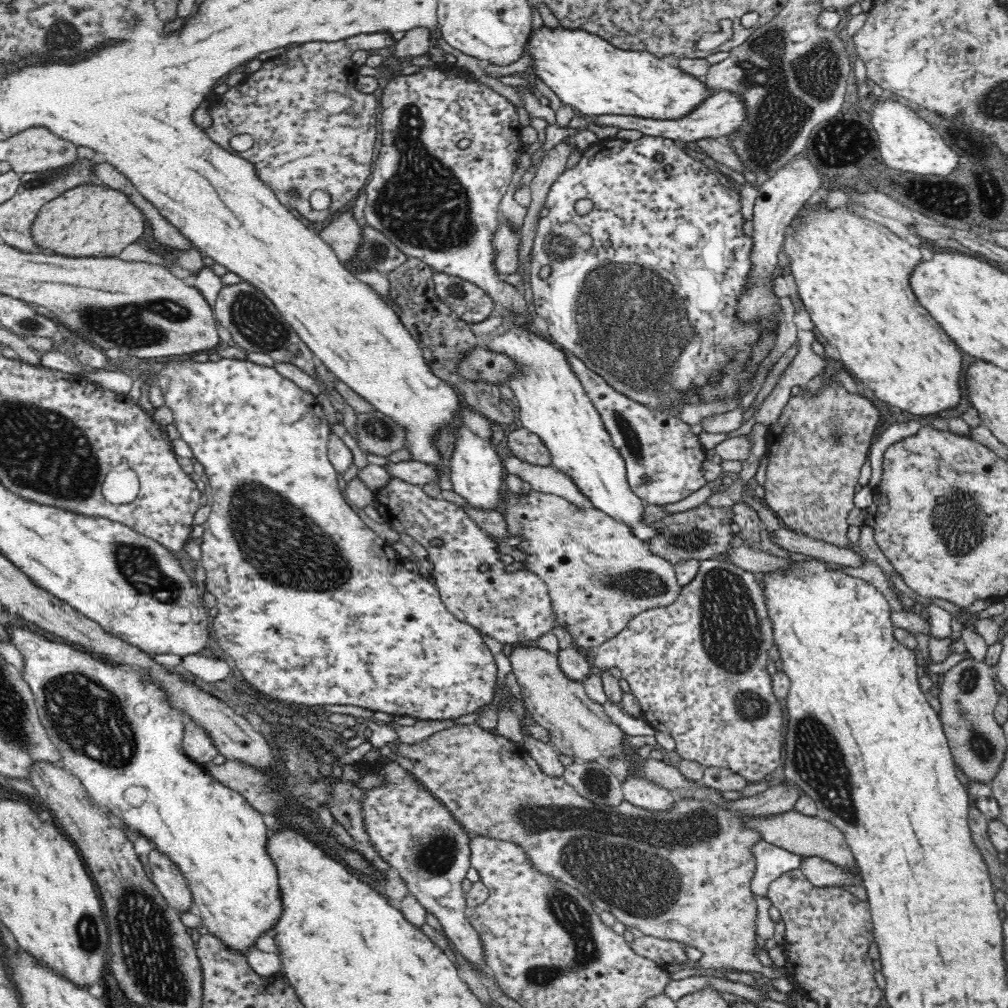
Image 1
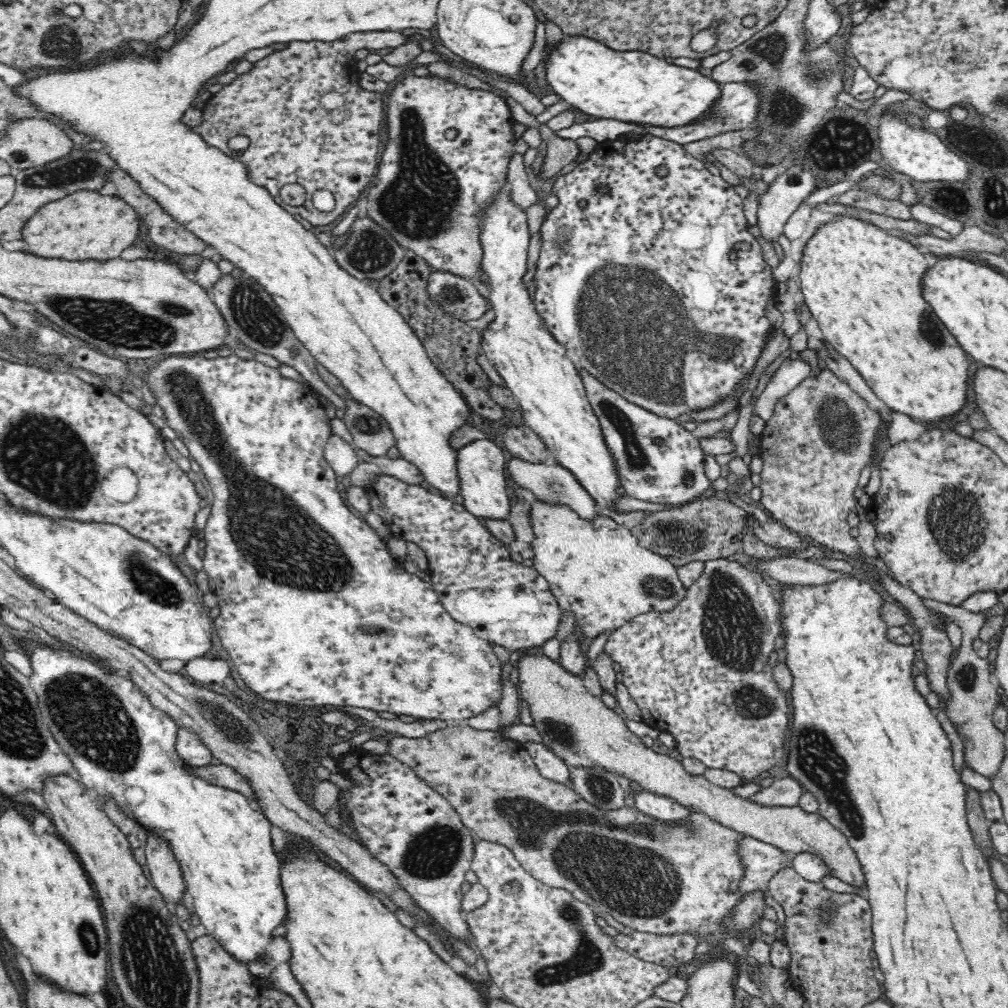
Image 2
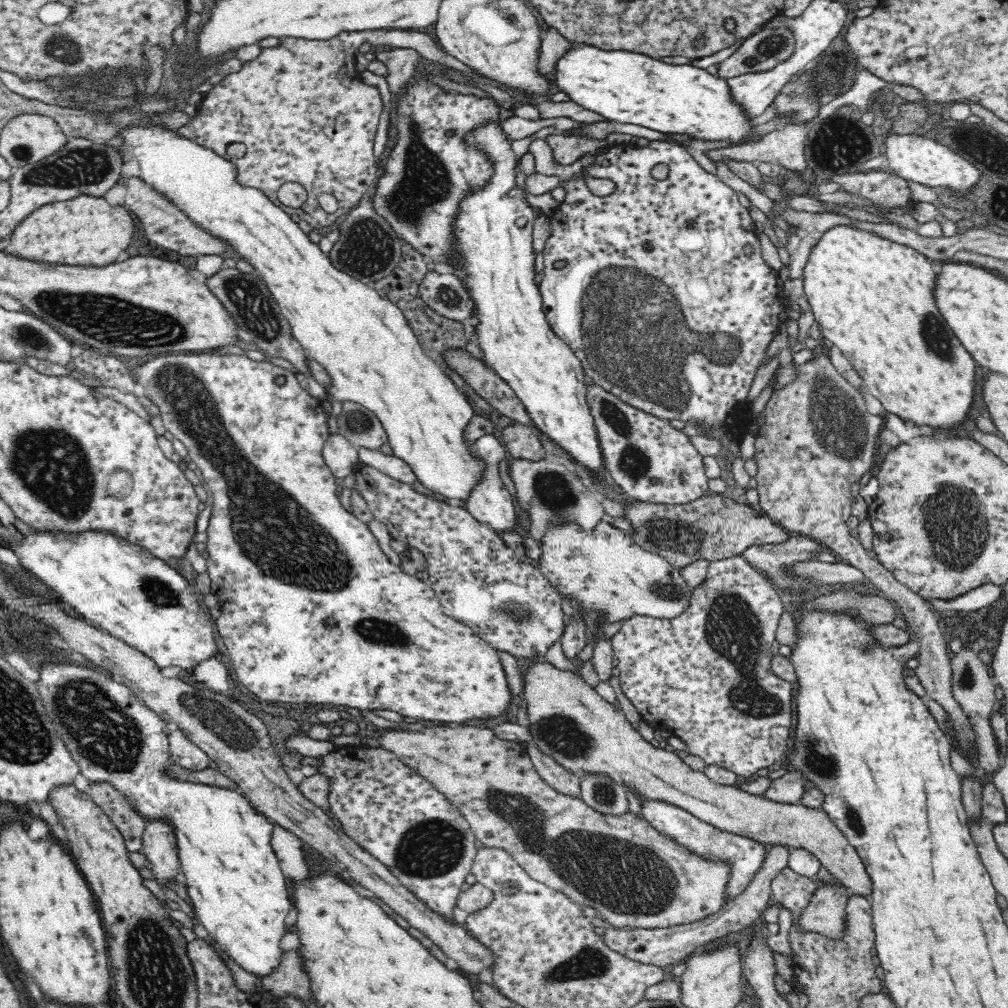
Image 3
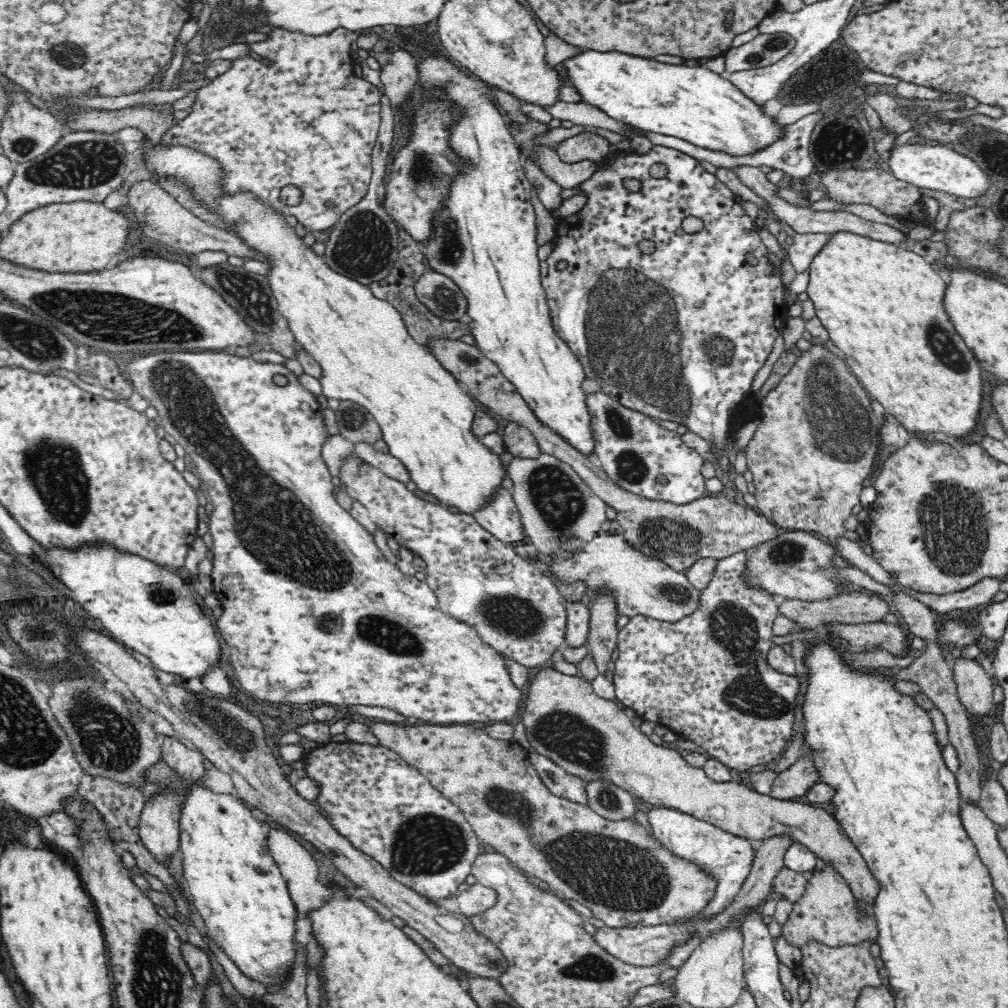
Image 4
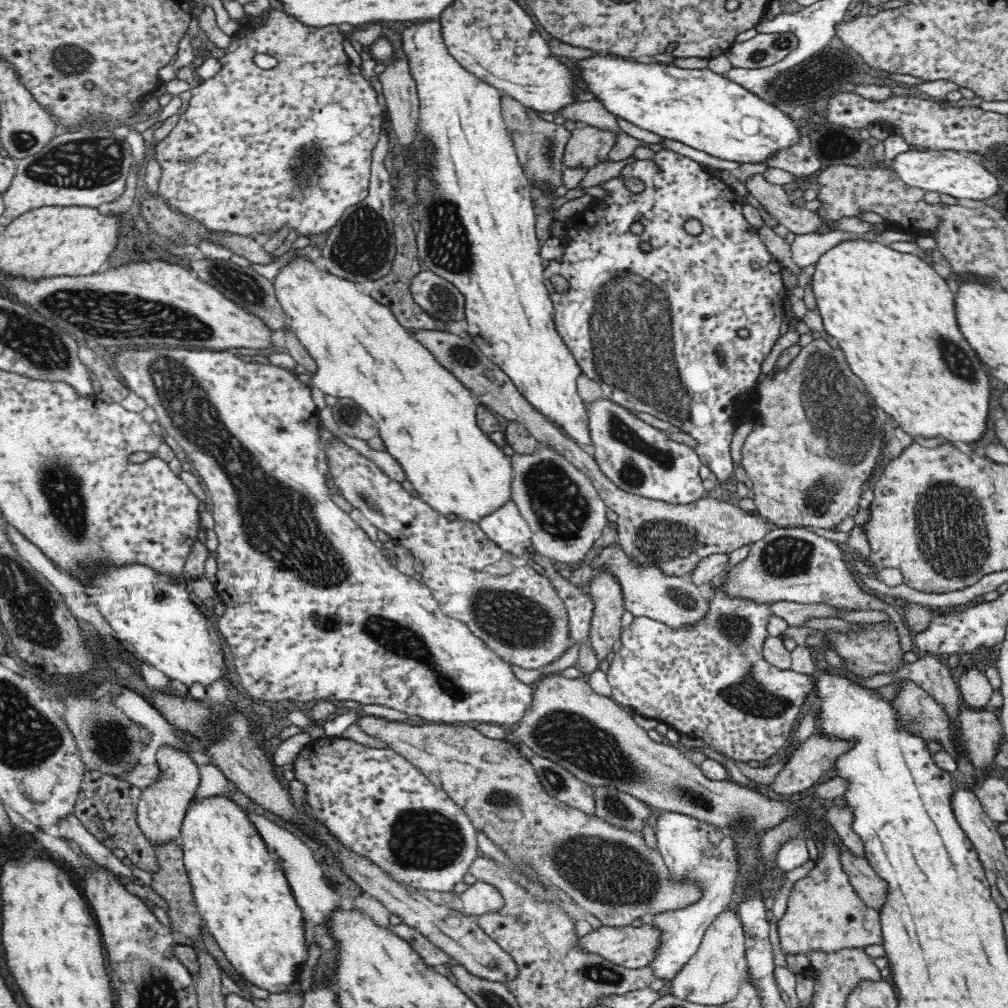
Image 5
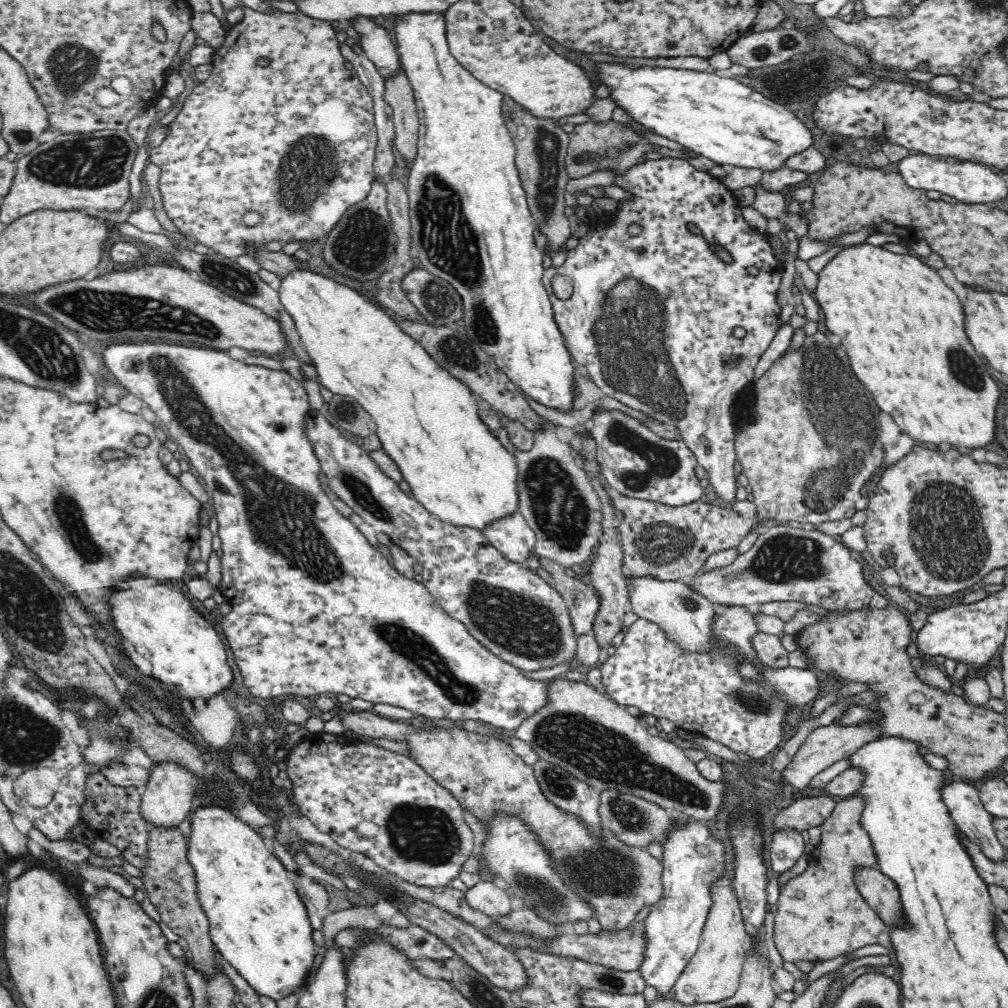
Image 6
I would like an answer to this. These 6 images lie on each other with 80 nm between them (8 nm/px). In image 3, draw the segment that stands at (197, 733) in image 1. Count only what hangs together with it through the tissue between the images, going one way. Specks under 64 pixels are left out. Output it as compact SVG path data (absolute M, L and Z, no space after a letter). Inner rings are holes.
M180 729L168 735L168 749L170 749L171 764L188 769L193 776L196 772L208 768L209 757L198 748Z

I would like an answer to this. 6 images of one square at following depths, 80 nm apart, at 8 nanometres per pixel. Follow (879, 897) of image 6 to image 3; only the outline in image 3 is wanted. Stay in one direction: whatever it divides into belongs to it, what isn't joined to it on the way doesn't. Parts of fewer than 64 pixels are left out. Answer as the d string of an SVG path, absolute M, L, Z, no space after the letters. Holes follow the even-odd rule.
M538 663L530 666L524 676L524 700L529 720L528 731L532 735L531 746L550 756L566 770L574 774L606 775L616 783L632 790L640 799L650 799L673 804L696 818L714 825L726 832L743 836L763 844L779 844L792 848L804 848L810 851L827 868L830 874L844 885L852 895L870 898L873 882L857 850L849 843L846 835L834 824L834 821L822 808L808 808L799 802L796 804L774 802L763 795L756 796L734 784L718 784L710 780L703 771L690 768L674 752L654 747L632 727L617 703L608 703L596 693L576 672L555 668L550 663Z

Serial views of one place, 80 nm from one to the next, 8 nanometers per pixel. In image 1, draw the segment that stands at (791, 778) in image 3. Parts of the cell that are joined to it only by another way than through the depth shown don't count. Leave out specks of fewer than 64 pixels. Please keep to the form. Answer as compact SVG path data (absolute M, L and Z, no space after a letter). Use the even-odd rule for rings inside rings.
M459 724L454 727L449 727L437 731L422 741L413 744L400 741L396 743L394 750L392 750L391 757L395 758L396 763L399 763L406 770L410 771L434 796L438 797L466 831L476 832L476 834L489 839L516 844L516 846L522 848L522 851L526 853L528 861L530 861L530 867L534 871L540 871L540 873L544 873L544 875L552 877L552 879L570 885L582 897L586 897L598 912L611 912L617 921L622 922L625 926L634 926L634 928L640 930L644 935L654 936L662 940L676 940L682 944L687 944L687 946L700 948L703 956L698 960L697 965L701 969L712 968L723 970L725 968L734 968L738 972L749 974L761 973L761 975L770 980L771 984L774 980L786 979L788 977L788 969L786 967L764 966L760 964L760 960L758 960L754 952L761 941L756 932L757 902L755 901L755 894L750 890L750 878L754 874L754 855L750 853L750 848L761 838L758 835L758 831L748 829L748 827L742 825L740 816L766 816L766 814L780 814L780 812L794 809L796 801L802 793L795 784L791 784L789 781L778 783L768 787L766 791L730 801L727 809L720 809L720 807L716 809L714 803L710 803L710 801L698 801L696 799L678 800L678 802L675 802L671 811L664 812L646 811L643 808L638 808L630 804L626 800L617 807L600 806L580 796L578 791L574 790L565 781L563 776L554 778L544 774L522 744L508 740L506 737L495 734L492 731L479 728L475 724Z

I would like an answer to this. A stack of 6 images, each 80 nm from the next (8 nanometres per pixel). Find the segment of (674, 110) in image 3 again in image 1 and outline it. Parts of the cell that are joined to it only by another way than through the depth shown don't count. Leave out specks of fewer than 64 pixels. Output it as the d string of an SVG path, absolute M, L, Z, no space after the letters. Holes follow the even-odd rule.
M544 26L542 30L533 32L525 50L534 59L533 68L536 69L536 76L540 77L540 81L553 90L564 105L570 104L576 113L588 119L600 115L624 115L643 119L678 120L689 115L714 94L702 79L691 76L679 67L670 66L668 62L650 52L637 49L622 50L611 46L600 36L593 36L580 30L565 30L562 27L549 30Z

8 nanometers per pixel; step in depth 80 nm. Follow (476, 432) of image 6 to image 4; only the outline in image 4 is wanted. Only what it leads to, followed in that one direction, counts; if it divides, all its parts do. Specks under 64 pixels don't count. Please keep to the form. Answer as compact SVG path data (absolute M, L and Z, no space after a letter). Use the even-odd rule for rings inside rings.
M148 144L148 151L146 152L146 168L149 172L153 172L156 176L177 176L181 180L187 180L187 184L191 184L191 192L195 196L196 200L199 200L202 204L207 204L208 208L217 210L225 222L231 222L233 224L232 229L235 234L240 238L243 238L243 242L249 244L252 248L255 248L257 252L263 252L270 256L267 258L267 262L270 265L270 276L267 276L270 288L273 290L275 299L279 304L280 312L288 319L289 327L297 340L302 345L304 350L312 356L312 358L318 361L322 374L318 378L322 387L322 393L327 398L336 398L336 400L353 400L354 402L362 405L379 424L382 431L381 438L388 445L389 453L394 455L402 464L408 469L410 473L411 481L417 487L417 493L423 495L428 500L431 500L434 504L447 508L449 510L456 511L460 514L468 514L474 516L478 510L490 506L494 502L494 498L498 496L498 490L502 490L502 483L507 476L507 467L502 462L500 454L494 454L491 450L485 446L481 441L480 436L476 436L472 430L472 423L475 417L476 402L474 398L468 393L468 391L460 384L458 380L454 378L454 375L438 362L438 359L431 353L427 347L422 346L418 341L414 340L414 337L408 332L398 309L394 308L393 304L388 303L386 300L379 299L372 294L371 288L366 287L362 283L351 280L346 276L341 276L336 272L333 272L323 260L323 257L316 255L311 246L306 246L302 239L294 233L294 227L286 224L284 215L276 213L272 207L264 205L264 202L260 199L256 199L252 193L243 192L236 193L235 195L220 195L220 189L218 189L218 180L220 180L220 167L218 167L218 161L211 159L210 156L206 156L194 149L183 148L182 146L174 146L174 148L163 148L160 144Z

